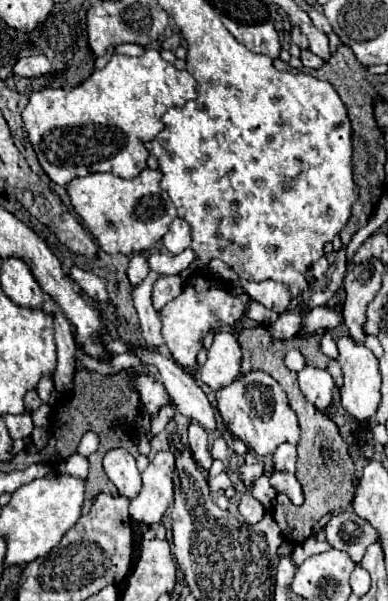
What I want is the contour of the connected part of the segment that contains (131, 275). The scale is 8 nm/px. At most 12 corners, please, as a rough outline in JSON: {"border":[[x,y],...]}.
{"border":[[134,254],[128,266],[128,280],[138,286],[148,276],[148,262]]}

